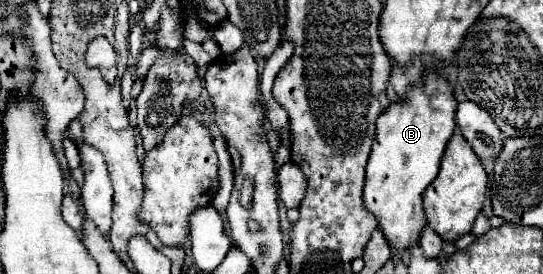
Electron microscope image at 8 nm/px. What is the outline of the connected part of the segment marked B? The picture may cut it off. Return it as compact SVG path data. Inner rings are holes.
M427 73L421 85L409 89L407 99L393 103L379 119L373 151L367 163L363 203L375 215L391 251L407 253L419 243L427 225L423 213L423 191L439 173L439 161L453 135L453 113L457 101L449 83L435 73Z

